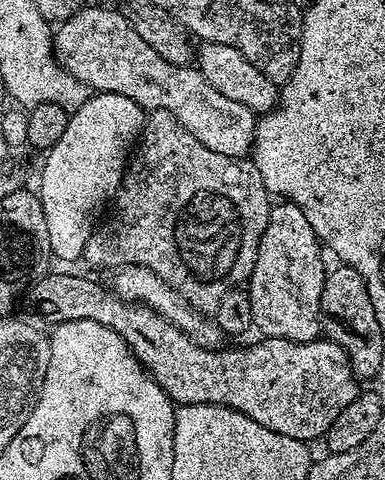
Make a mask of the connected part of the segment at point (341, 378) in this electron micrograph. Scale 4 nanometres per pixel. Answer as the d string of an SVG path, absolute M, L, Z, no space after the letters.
M48 271L46 276L29 285L25 293L25 304L27 300L33 311L48 316L51 322L64 324L74 320L96 320L101 326L112 328L176 405L223 404L226 408L245 414L261 428L285 434L289 438L312 442L311 440L317 439L318 436L320 439L327 433L329 426L333 426L333 418L337 418L337 414L341 414L341 410L349 406L349 402L353 402L353 398L361 391L360 381L352 373L347 353L326 338L309 342L263 338L260 339L260 344L255 344L252 348L231 348L228 352L200 347L161 314L144 304L124 300L106 283L98 284L87 276L55 271Z

